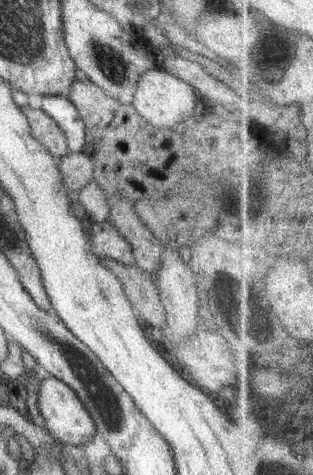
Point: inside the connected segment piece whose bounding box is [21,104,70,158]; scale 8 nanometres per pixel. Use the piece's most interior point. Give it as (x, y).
(44, 128)

